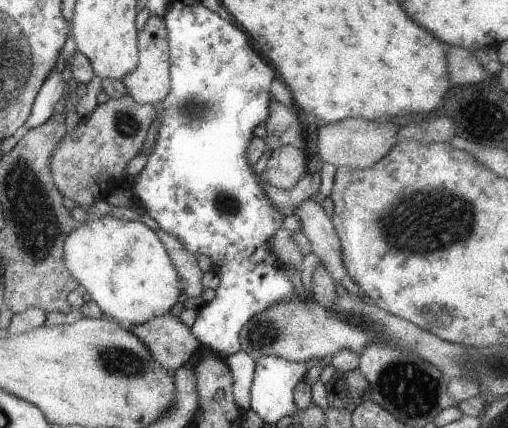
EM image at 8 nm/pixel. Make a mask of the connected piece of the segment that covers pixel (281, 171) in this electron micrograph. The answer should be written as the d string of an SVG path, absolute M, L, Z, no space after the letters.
M282 145L270 154L262 172L262 181L276 188L292 188L306 172L302 149Z

